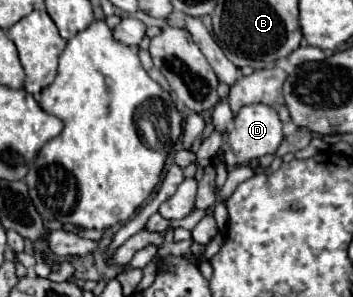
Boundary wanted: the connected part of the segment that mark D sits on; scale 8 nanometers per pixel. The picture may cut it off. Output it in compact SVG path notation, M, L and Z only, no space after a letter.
M249 104L243 106L235 116L235 130L229 132L223 142L223 156L227 166L237 166L253 158L261 158L265 154L275 154L281 142L283 142L283 124L279 120L279 114L267 104Z

